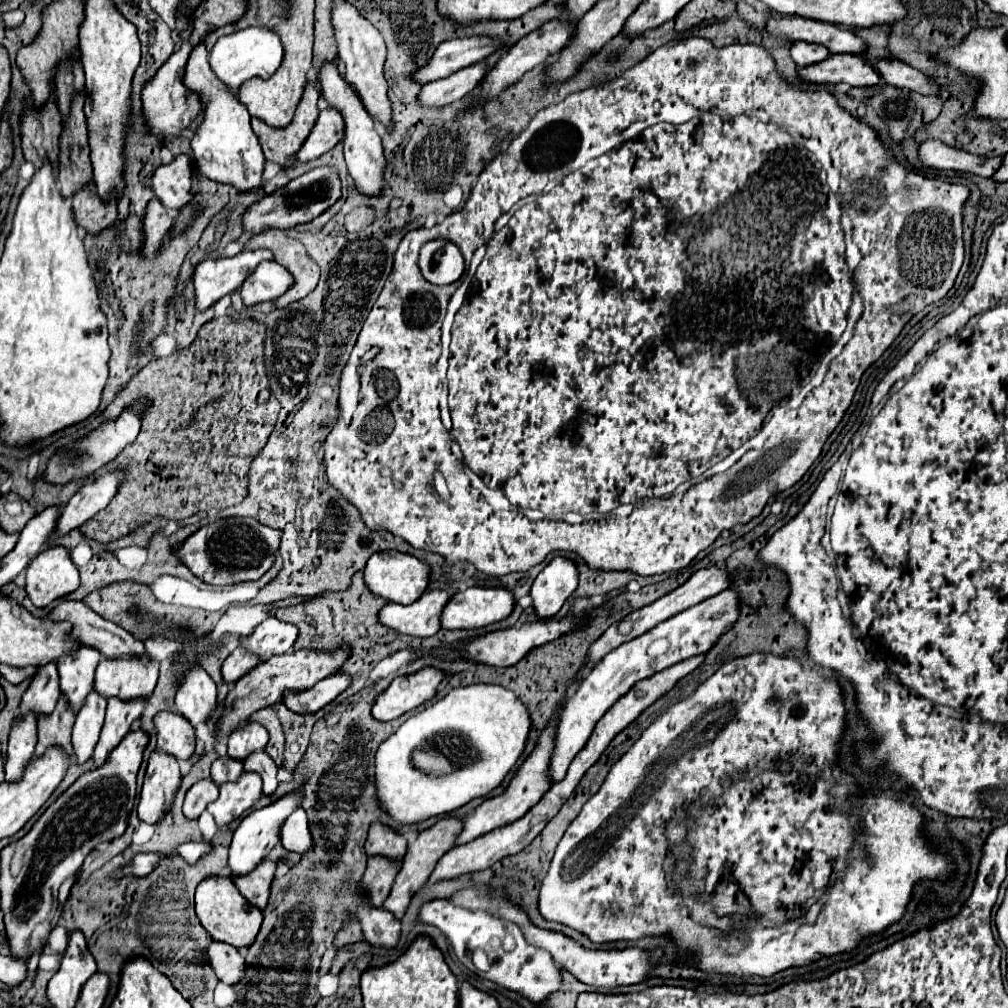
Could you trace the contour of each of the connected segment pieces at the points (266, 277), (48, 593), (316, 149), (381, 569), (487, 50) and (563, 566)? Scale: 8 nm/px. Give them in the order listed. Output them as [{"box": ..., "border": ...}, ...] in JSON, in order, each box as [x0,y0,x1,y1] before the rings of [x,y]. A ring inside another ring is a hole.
[{"box":[241,262,293,306],"border":[[[261,262],[255,274],[251,274],[241,286],[241,298],[245,306],[255,306],[259,302],[271,302],[285,294],[293,286],[293,276],[277,262]]]},{"box":[27,546,79,608],"border":[[[49,546],[27,566],[27,594],[37,608],[75,592],[79,572],[63,546]]]},{"box":[297,106,343,162],"border":[[[329,106],[319,114],[313,132],[297,152],[299,154],[297,162],[309,162],[313,158],[319,158],[321,154],[335,148],[335,144],[341,140],[343,140],[343,116]]]},{"box":[365,550,431,604],"border":[[[385,550],[385,552],[377,552],[369,558],[367,566],[365,566],[365,582],[367,586],[377,594],[387,598],[389,602],[397,602],[397,604],[413,604],[429,586],[429,576],[431,576],[431,568],[427,562],[417,560],[415,556],[397,552],[397,550]]]},{"box":[413,36,505,84],"border":[[[487,36],[447,40],[435,50],[435,54],[427,62],[427,66],[423,66],[413,76],[413,80],[421,82],[421,84],[427,84],[435,78],[443,78],[447,74],[453,74],[461,68],[467,68],[471,64],[477,64],[477,62],[485,60],[489,54],[493,54],[501,46],[505,46],[505,44],[497,42],[493,38],[487,38]]]},{"box":[529,558,577,616],"border":[[[555,558],[549,566],[545,566],[543,572],[535,578],[529,594],[533,600],[535,616],[555,616],[577,588],[577,580],[577,568],[567,558]]]}]

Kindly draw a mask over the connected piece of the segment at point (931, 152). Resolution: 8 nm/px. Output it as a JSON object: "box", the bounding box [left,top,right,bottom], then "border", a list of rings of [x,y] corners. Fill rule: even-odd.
{"box":[919,140,1003,178],"border":[[[941,140],[923,142],[921,148],[919,148],[919,156],[921,156],[921,162],[931,166],[931,168],[971,172],[971,174],[977,174],[977,176],[983,176],[983,178],[991,178],[1003,162],[1003,156],[981,158],[981,156],[969,154],[965,150],[959,150],[955,146],[949,146]]]}

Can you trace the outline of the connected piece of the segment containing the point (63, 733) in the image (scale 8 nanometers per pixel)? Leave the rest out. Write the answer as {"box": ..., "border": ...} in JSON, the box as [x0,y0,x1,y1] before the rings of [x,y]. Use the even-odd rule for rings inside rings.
{"box":[35,696,75,758],"border":[[[61,696],[57,702],[57,708],[49,716],[39,718],[39,740],[35,746],[35,756],[43,756],[43,752],[51,746],[63,748],[71,758],[71,728],[75,722],[75,714],[69,710],[67,700]]]}

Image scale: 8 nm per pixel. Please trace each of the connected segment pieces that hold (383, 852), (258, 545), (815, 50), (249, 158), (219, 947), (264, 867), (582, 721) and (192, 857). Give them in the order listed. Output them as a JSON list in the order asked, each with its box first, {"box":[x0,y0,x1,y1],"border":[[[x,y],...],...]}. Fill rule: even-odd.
[{"box":[365,824,407,862],"border":[[[381,824],[371,826],[367,842],[365,842],[367,856],[385,856],[393,862],[401,862],[407,852],[407,842],[403,836],[395,834],[391,828]]]},{"box":[177,518,281,586],"border":[[[227,518],[199,528],[181,544],[177,554],[197,578],[213,586],[225,586],[225,584],[259,580],[273,566],[279,542],[281,532],[263,526],[255,518]]]},{"box":[791,42,831,68],"border":[[[793,42],[791,46],[791,56],[793,60],[797,62],[799,68],[805,68],[805,66],[811,66],[811,64],[817,64],[821,60],[825,60],[831,52],[821,46],[821,44],[811,44],[811,42]]]},{"box":[185,44,265,192],"border":[[[205,44],[195,46],[195,50],[191,52],[187,74],[185,74],[185,86],[193,92],[199,92],[207,100],[205,120],[197,128],[193,142],[191,142],[199,172],[205,174],[209,180],[215,180],[219,184],[229,184],[237,188],[239,192],[251,192],[253,188],[261,188],[265,156],[261,152],[255,132],[251,130],[251,116],[247,114],[247,108],[227,90],[227,86],[215,78],[207,62]],[[243,162],[247,164],[247,174],[245,174]]]},{"box":[209,942,245,984],"border":[[[211,942],[209,946],[209,958],[211,958],[211,968],[215,970],[217,978],[223,984],[239,984],[245,974],[245,954],[229,944],[223,942]]]},{"box":[235,860,275,910],"border":[[[263,860],[251,874],[235,878],[235,886],[241,892],[241,896],[255,908],[265,910],[269,902],[269,890],[275,878],[275,862]]]},{"box":[549,590,739,784],"border":[[[723,590],[705,602],[699,602],[691,606],[685,612],[679,612],[671,616],[669,620],[661,622],[659,626],[651,628],[649,632],[641,634],[639,638],[611,650],[595,668],[591,668],[577,688],[567,696],[559,720],[557,720],[557,738],[555,748],[549,764],[549,782],[557,784],[565,778],[567,768],[571,760],[577,756],[577,752],[583,750],[587,744],[595,724],[603,718],[603,714],[631,690],[639,680],[645,680],[681,660],[687,660],[697,654],[705,654],[711,650],[715,640],[719,640],[739,618],[739,598],[735,590]]]},{"box":[171,842,211,864],"border":[[[185,842],[185,844],[177,846],[171,854],[177,854],[179,858],[183,858],[185,864],[195,864],[195,862],[199,862],[199,858],[203,858],[209,852],[211,852],[211,846],[205,842]]]}]

